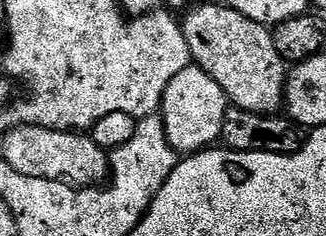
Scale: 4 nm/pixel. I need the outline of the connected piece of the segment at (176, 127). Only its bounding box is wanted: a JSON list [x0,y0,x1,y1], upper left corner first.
[159,64,231,156]

